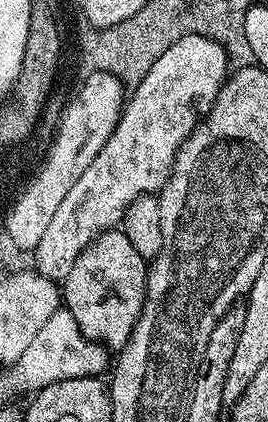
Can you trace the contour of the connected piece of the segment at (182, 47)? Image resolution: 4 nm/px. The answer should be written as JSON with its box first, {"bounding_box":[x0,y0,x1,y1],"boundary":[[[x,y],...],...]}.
{"bounding_box":[32,34,228,283],"boundary":[[[184,34],[180,40],[176,40],[166,47],[165,52],[152,64],[151,70],[143,78],[138,88],[132,91],[128,101],[122,107],[122,117],[118,119],[116,128],[110,139],[100,148],[96,160],[84,168],[84,176],[72,184],[68,196],[60,203],[60,208],[49,222],[44,237],[40,244],[32,251],[33,265],[38,273],[53,282],[61,283],[62,279],[72,272],[72,264],[76,264],[76,258],[88,244],[105,230],[113,230],[122,221],[128,207],[145,194],[157,195],[174,167],[174,161],[178,155],[178,149],[184,144],[184,140],[198,127],[200,119],[210,105],[216,100],[220,88],[228,77],[228,59],[226,50],[216,40],[205,38],[199,34]]]}

